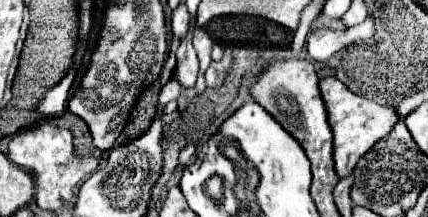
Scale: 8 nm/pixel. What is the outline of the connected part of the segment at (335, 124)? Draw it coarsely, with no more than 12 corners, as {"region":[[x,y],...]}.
{"region":[[320,79],[334,135],[334,169],[358,159],[398,123],[394,107]]}

